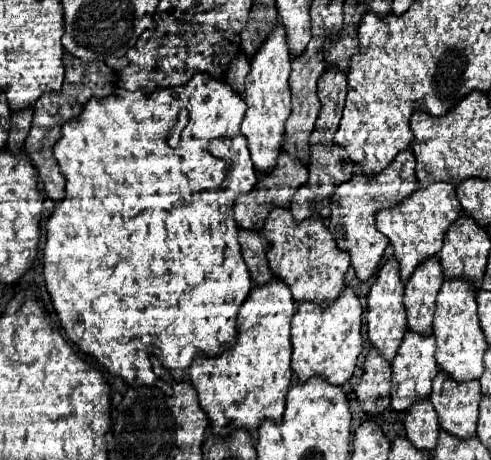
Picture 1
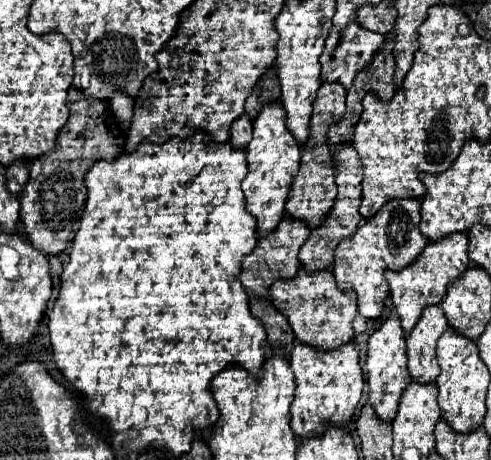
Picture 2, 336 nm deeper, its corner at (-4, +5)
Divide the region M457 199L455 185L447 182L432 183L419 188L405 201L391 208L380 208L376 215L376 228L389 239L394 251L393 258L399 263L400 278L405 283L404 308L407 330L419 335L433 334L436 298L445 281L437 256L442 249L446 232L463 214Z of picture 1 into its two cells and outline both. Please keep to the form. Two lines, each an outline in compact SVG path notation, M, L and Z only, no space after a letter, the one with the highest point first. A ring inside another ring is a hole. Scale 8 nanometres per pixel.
M447 182L432 183L428 187L419 188L396 206L380 208L376 215L376 228L389 239L389 245L394 251L393 258L399 263L403 283L407 284L419 265L430 258L437 258L446 232L463 213L456 196L455 185Z
M430 258L414 270L405 284L403 298L407 330L419 335L433 334L436 298L444 281L438 258Z

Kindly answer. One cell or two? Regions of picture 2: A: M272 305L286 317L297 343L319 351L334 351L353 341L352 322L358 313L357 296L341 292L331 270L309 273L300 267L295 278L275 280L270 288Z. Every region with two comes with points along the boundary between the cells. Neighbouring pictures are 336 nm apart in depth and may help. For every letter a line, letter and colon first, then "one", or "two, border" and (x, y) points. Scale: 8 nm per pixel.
A: one

